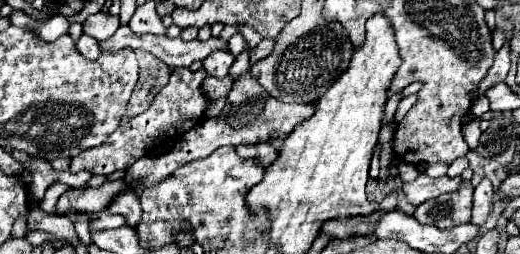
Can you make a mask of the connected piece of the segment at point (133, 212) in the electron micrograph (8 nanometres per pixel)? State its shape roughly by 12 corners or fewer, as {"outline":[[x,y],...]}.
{"outline":[[121,195],[109,213],[119,213],[129,227],[141,221],[139,195]]}

